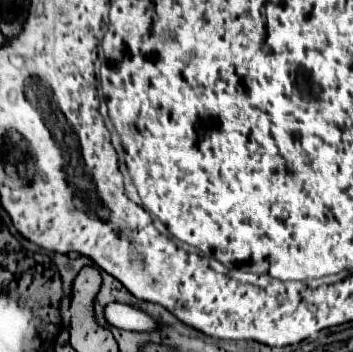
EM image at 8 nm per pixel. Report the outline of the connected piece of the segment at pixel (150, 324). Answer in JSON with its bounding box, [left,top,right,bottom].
[104,302,160,332]

